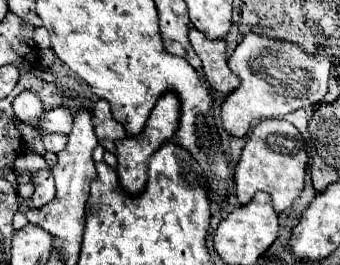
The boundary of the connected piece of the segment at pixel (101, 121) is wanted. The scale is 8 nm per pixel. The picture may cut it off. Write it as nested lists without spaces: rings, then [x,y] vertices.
[[[100,99],[100,101],[96,103],[92,121],[94,121],[94,129],[96,129],[98,143],[100,143],[106,151],[114,153],[114,149],[116,149],[116,147],[114,147],[114,141],[124,139],[124,137],[126,137],[126,131],[124,131],[124,127],[112,117],[108,101]]]

